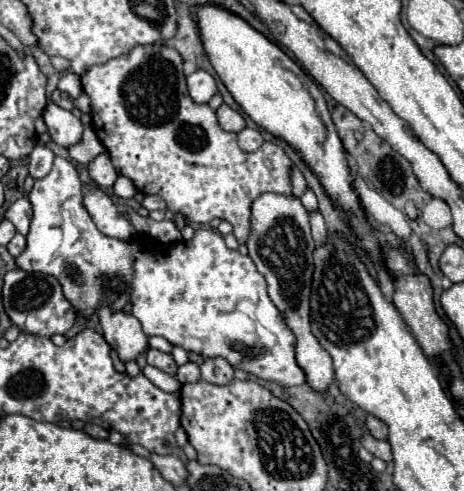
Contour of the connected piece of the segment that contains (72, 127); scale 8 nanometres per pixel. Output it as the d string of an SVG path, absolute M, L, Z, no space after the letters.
M49 102L43 108L43 120L45 120L55 144L67 148L67 146L79 142L81 132L83 132L83 124L69 110L57 106L55 102Z

